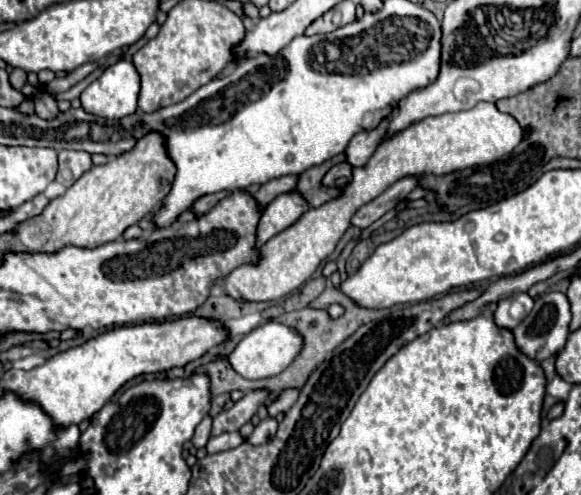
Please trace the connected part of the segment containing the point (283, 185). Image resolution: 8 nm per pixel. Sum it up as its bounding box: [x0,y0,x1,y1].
[256,175,298,209]

